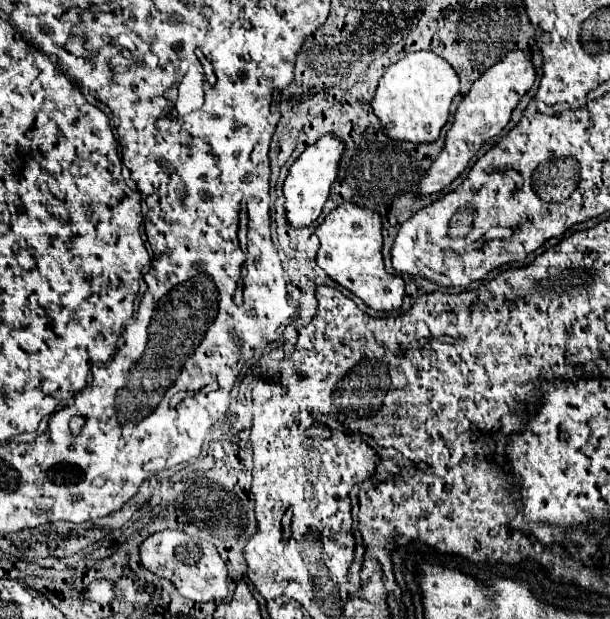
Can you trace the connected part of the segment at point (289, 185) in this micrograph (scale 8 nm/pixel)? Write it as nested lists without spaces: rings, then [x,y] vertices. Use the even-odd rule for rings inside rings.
[[[334,135],[320,137],[314,145],[310,145],[290,167],[288,177],[284,179],[284,209],[286,209],[286,221],[290,227],[300,229],[312,225],[318,215],[322,213],[322,207],[328,199],[330,185],[336,179],[338,163],[342,159],[342,141],[338,141]]]

